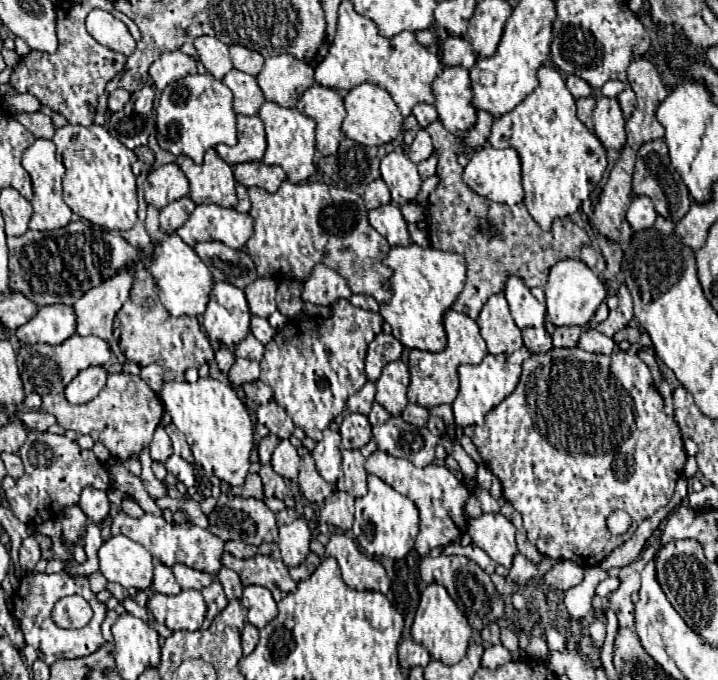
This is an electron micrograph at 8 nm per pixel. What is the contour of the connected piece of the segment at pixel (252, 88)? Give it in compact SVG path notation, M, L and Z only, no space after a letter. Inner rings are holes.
M233 68L231 72L225 74L223 84L229 86L233 92L233 98L235 98L233 108L237 114L253 116L259 112L261 104L265 102L265 96L263 96L255 76L251 76L251 74L245 74L245 72Z

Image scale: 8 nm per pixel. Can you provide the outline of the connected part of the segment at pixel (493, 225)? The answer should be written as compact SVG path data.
M479 112L477 114L477 122L475 126L465 134L465 136L453 136L445 130L445 126L435 120L431 122L425 130L431 134L433 138L433 148L435 148L435 154L437 154L437 176L439 176L439 184L437 188L429 194L427 204L427 216L429 216L429 242L431 248L435 250L443 250L443 252L457 252L461 254L465 260L467 260L467 280L465 280L465 288L463 292L457 296L457 300L453 302L453 310L455 312L463 312L467 314L469 318L477 318L481 308L485 306L485 302L493 296L493 294L499 294L503 292L505 288L505 278L507 274L515 274L519 276L525 286L529 288L543 288L545 282L547 282L547 276L549 276L549 268L559 262L559 260L565 260L565 258L579 258L579 252L581 252L581 246L589 244L589 236L585 234L583 228L579 228L577 224L573 224L569 218L557 218L553 222L553 228L551 230L541 230L535 220L531 218L531 214L527 212L527 208L523 202L513 206L505 206L505 204L497 204L497 202L491 202L479 194L475 194L461 178L463 174L463 168L459 166L457 162L457 156L459 154L465 154L465 152L471 152L475 148L481 148L487 138L489 138L489 132L491 132L491 124L493 124L493 118L491 114L487 112Z

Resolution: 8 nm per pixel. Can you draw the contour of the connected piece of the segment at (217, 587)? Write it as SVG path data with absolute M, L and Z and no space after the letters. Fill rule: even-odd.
M213 580L211 586L201 590L201 594L203 594L205 604L207 604L207 620L213 620L227 606L227 598L225 598L225 592L221 588L221 582Z

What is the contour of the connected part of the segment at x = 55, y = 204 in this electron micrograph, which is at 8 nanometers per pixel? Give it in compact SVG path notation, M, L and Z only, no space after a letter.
M35 140L23 154L23 168L29 172L33 182L33 200L31 206L35 210L29 228L31 230L55 230L63 228L71 222L73 212L63 202L62 178L65 166L55 158L55 144L51 140Z

